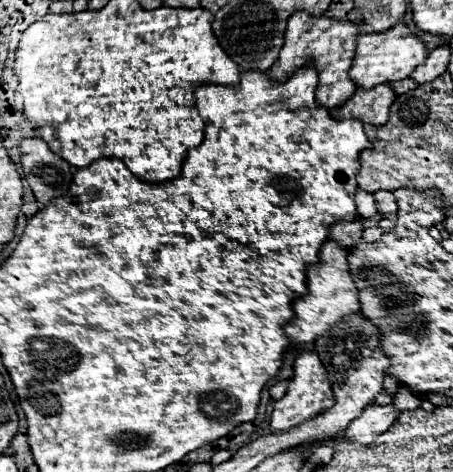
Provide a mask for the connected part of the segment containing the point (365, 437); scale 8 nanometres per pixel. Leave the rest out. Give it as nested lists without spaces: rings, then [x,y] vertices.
[[[368,405],[358,419],[346,427],[346,439],[338,439],[336,443],[342,441],[356,441],[356,443],[372,443],[376,435],[384,433],[390,425],[396,423],[400,411],[394,409],[392,405]]]

